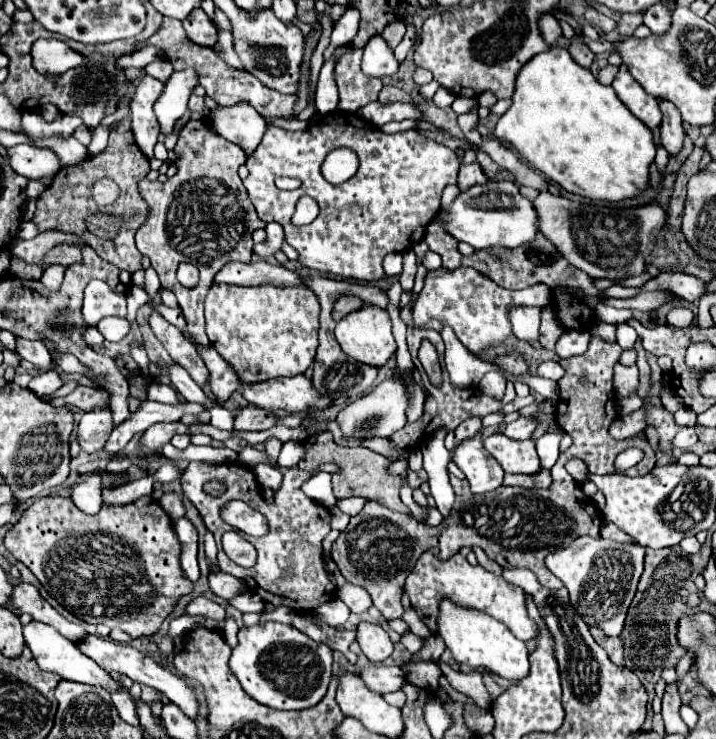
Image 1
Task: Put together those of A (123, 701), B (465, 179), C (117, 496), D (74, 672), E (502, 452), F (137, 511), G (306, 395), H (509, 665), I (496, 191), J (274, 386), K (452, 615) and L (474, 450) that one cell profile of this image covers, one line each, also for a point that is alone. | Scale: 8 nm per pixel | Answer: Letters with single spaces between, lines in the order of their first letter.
A
B
C
D
E
F
G J
H K
I
L

